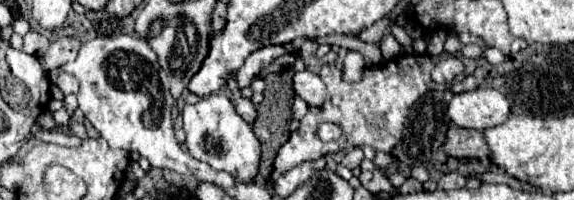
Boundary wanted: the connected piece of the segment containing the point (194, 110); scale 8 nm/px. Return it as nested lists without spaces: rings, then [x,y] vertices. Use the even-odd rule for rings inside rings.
[[[213,93],[201,97],[193,105],[187,103],[181,111],[181,117],[183,117],[183,129],[187,133],[185,145],[195,159],[209,163],[217,171],[233,173],[239,181],[251,181],[255,177],[261,157],[259,139],[253,135],[251,125],[241,115],[237,115],[227,95]]]

